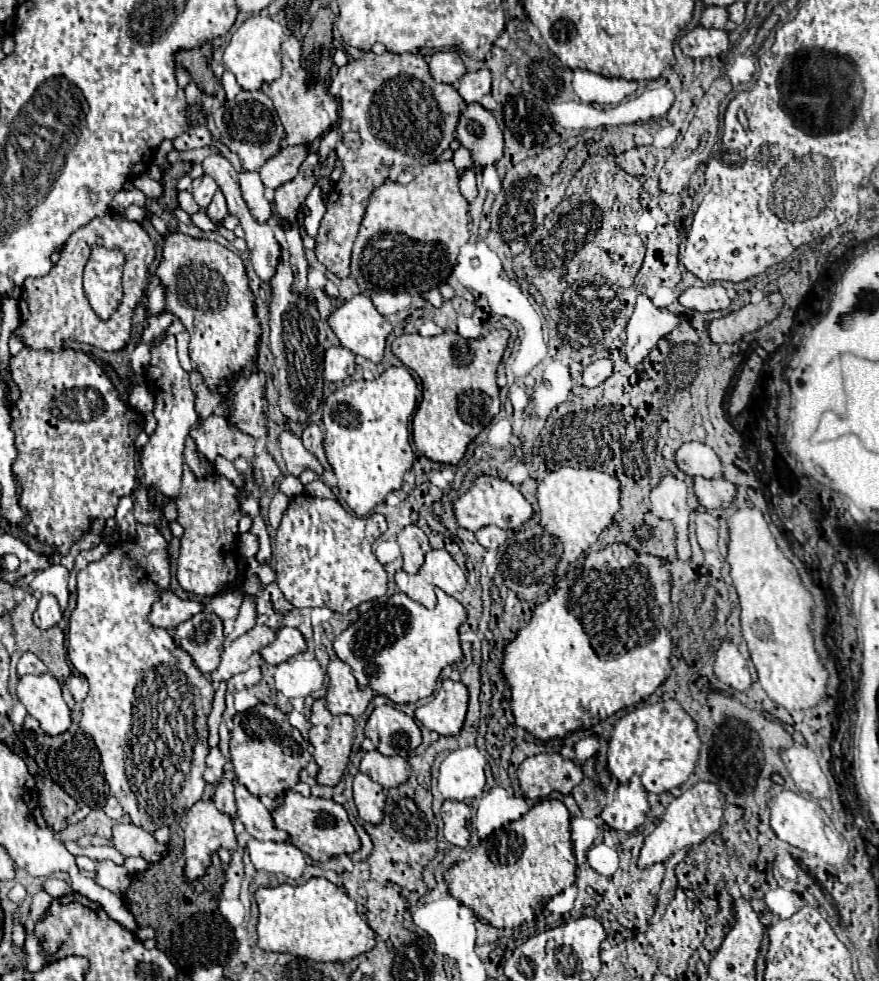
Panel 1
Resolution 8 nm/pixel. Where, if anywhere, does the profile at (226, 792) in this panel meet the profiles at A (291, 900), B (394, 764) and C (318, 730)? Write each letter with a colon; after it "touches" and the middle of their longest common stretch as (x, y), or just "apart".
A: apart
B: apart
C: apart

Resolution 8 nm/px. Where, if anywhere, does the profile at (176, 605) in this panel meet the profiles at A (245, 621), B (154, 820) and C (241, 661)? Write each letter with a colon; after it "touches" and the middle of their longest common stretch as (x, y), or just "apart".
A: apart
B: touches (149, 612)
C: apart

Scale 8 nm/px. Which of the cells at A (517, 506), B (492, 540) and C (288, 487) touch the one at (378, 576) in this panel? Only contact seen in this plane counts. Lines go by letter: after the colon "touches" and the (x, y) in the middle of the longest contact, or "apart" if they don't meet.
A: apart
B: apart
C: touches (296, 495)

